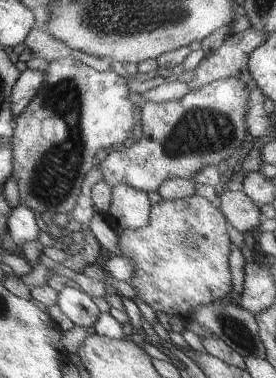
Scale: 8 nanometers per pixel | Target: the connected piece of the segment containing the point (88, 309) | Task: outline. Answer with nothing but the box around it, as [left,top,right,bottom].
[57,286,103,332]

